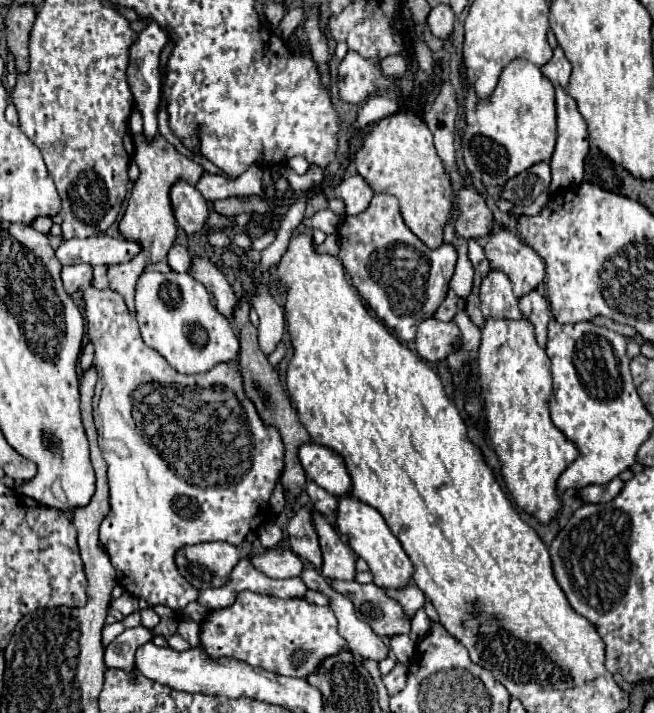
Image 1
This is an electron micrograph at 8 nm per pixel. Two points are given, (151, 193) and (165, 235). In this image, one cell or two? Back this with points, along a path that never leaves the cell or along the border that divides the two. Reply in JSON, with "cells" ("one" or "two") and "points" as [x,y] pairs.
{"cells":"one","points":[[162,214]]}

